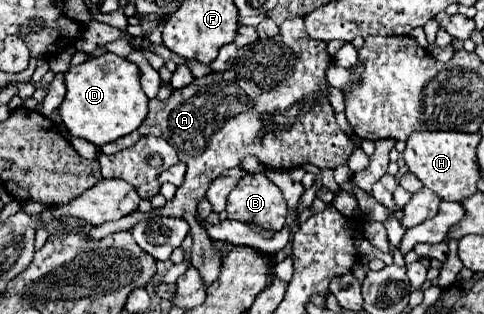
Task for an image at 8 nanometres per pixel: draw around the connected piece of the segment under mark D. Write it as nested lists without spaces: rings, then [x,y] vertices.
[[[103,54],[99,58],[85,60],[79,66],[71,66],[65,72],[65,86],[67,96],[59,106],[59,112],[67,132],[75,138],[93,142],[95,146],[103,146],[131,134],[147,116],[149,98],[141,90],[137,64],[115,54]]]

